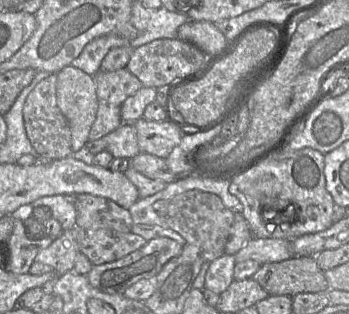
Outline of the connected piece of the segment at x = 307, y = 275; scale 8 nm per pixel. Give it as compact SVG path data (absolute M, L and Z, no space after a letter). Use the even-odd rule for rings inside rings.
M293 256L279 262L260 264L251 278L268 295L293 297L298 293L327 293L329 290L324 272L311 256Z

